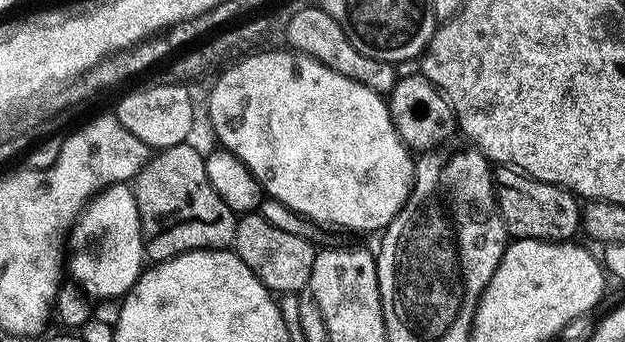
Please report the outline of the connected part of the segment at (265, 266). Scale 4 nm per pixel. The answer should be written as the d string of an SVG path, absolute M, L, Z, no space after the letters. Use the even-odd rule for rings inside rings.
M253 212L237 217L232 246L235 254L240 257L240 262L246 264L246 268L250 268L254 276L258 276L258 280L267 290L277 295L296 296L310 280L310 272L314 272L317 247L311 246L308 241L305 236L294 236L294 232L282 232L282 228L274 228L270 220L263 218L259 212Z

